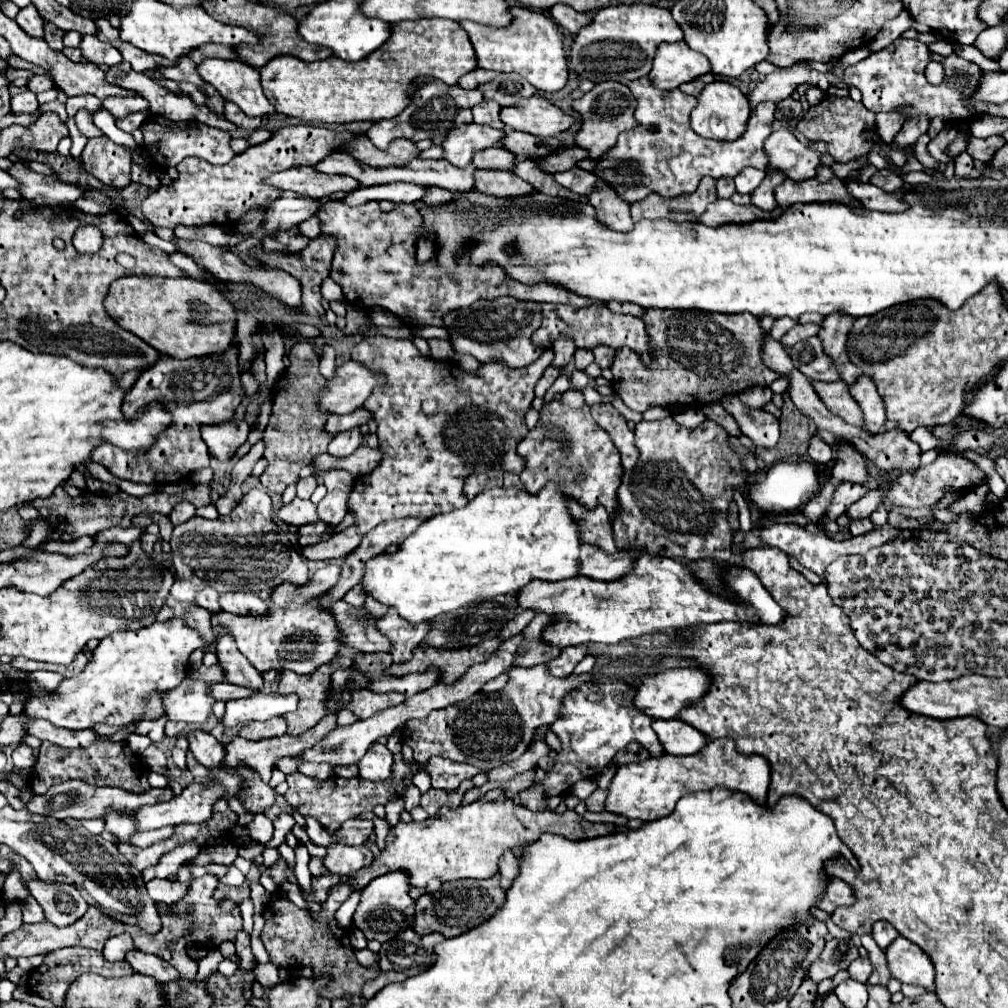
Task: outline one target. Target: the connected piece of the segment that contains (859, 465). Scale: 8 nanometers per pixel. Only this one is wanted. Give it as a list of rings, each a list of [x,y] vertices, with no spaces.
[[[848,444],[840,446],[838,448],[838,462],[832,468],[832,478],[834,478],[834,482],[864,484],[868,480],[864,456]]]

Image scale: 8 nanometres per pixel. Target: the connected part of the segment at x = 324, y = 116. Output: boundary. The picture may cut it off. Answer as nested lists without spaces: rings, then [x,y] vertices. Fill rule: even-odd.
[[[422,18],[412,22],[398,22],[392,24],[390,38],[384,46],[368,54],[360,62],[342,62],[340,58],[326,58],[318,62],[304,62],[292,56],[276,56],[266,66],[260,68],[262,76],[262,88],[270,104],[276,108],[276,112],[298,118],[302,122],[318,122],[318,124],[346,124],[346,122],[358,122],[358,120],[382,120],[382,118],[394,118],[398,116],[404,106],[410,104],[410,90],[412,80],[418,76],[434,76],[440,78],[446,84],[456,84],[460,76],[476,68],[476,56],[474,48],[466,36],[466,32],[454,22],[454,20],[442,20],[442,18]]]

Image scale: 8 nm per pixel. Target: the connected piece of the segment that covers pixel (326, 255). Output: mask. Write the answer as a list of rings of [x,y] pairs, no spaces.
[[[316,238],[312,240],[302,252],[298,254],[282,254],[282,252],[264,252],[262,248],[252,250],[252,256],[260,258],[262,264],[278,266],[290,272],[302,284],[302,304],[304,312],[310,316],[324,316],[320,284],[330,272],[330,258],[334,254],[334,242],[330,238]]]

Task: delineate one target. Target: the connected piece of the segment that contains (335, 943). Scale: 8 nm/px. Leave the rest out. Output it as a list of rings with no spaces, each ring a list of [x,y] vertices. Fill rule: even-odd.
[[[342,882],[330,888],[326,902],[322,902],[322,910],[318,914],[310,910],[298,908],[294,902],[290,902],[286,896],[278,894],[274,900],[270,900],[264,906],[264,930],[262,930],[262,944],[270,954],[270,960],[276,966],[284,968],[300,968],[300,966],[312,966],[314,974],[332,974],[334,984],[326,986],[324,998],[336,1000],[344,996],[354,996],[362,998],[362,986],[364,982],[372,980],[376,972],[370,972],[368,968],[360,966],[354,958],[352,944],[348,938],[348,930],[338,926],[336,920],[336,910],[342,906],[342,902],[352,894],[350,882]],[[288,962],[288,964],[286,964]]]

